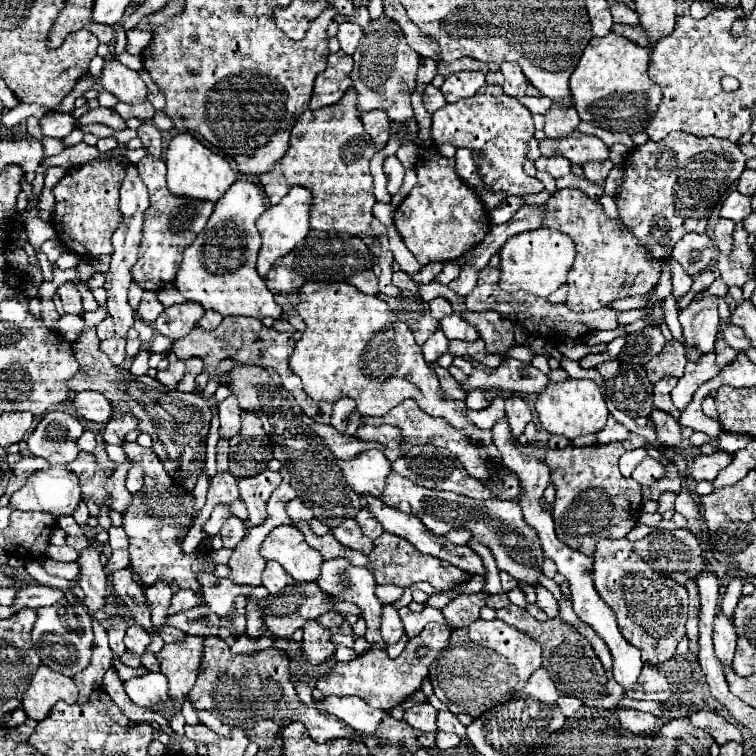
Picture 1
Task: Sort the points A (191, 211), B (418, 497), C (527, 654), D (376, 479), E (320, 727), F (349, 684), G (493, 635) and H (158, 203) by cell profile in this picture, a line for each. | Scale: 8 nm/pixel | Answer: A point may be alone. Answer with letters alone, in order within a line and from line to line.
A H
B
C G
D
E
F

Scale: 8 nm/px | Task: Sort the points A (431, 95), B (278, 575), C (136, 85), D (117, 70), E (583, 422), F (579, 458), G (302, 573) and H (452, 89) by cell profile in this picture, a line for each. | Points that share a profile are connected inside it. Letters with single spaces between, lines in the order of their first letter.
A
B
C D
E
F
G
H

